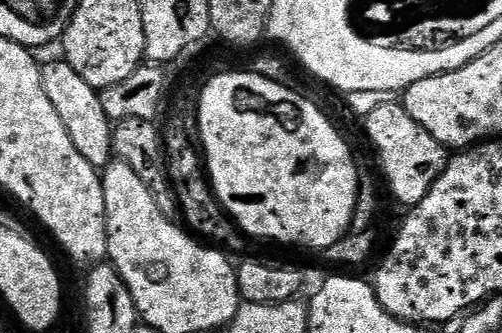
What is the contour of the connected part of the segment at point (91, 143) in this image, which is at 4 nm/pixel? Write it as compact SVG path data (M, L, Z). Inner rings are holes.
M58 59L50 66L45 66L42 86L48 99L52 99L52 107L56 107L60 119L66 125L76 151L80 151L80 155L84 155L84 159L88 159L88 163L94 169L105 170L112 160L114 135L110 117L104 115L99 90L84 83L84 79L80 79L80 75L76 75L76 71L64 59Z

